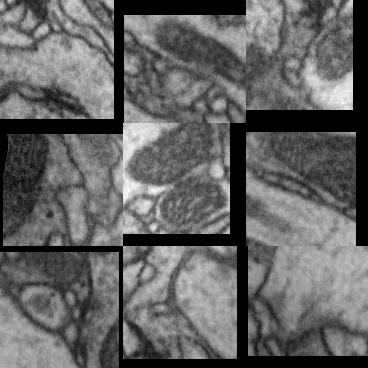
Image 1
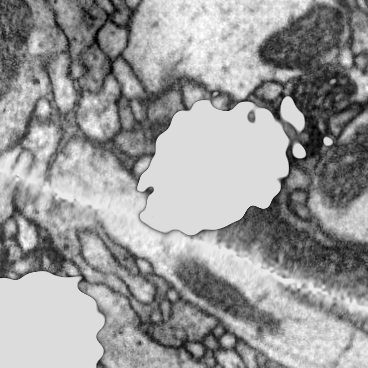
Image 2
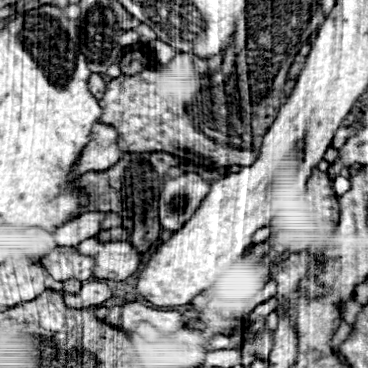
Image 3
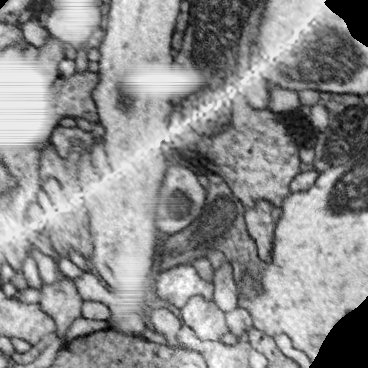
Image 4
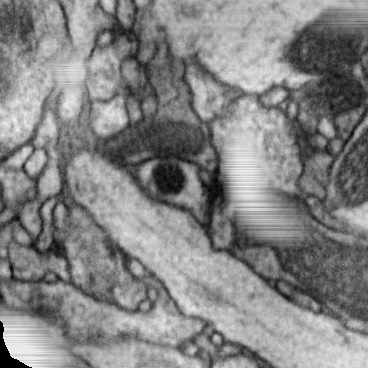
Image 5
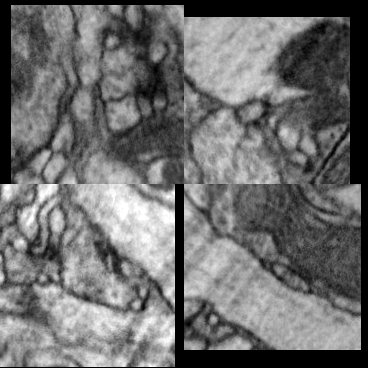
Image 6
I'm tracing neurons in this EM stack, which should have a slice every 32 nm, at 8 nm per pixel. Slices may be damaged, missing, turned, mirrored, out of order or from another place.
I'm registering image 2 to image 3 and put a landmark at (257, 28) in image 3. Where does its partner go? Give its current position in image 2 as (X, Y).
(336, 256)

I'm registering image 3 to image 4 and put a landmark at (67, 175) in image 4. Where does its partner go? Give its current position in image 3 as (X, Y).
(270, 268)

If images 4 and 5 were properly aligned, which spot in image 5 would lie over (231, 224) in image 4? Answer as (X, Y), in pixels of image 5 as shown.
(184, 124)

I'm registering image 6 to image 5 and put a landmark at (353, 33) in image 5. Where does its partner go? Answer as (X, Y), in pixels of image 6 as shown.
(340, 46)

